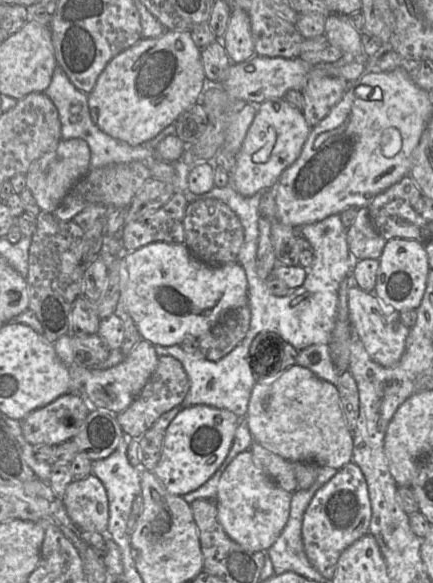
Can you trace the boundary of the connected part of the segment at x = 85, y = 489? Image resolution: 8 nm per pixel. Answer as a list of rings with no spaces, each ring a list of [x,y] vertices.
[[[94,474],[73,480],[62,497],[66,512],[81,531],[107,535],[109,520],[108,496],[101,480]]]

